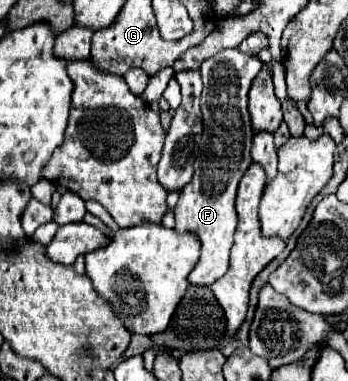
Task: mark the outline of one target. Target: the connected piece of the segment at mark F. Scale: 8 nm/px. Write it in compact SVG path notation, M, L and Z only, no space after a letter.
M223 50L217 56L209 58L201 66L203 76L203 94L201 94L201 112L203 112L203 140L201 150L195 160L195 176L183 188L177 208L175 208L175 230L177 232L193 232L201 242L201 260L189 274L189 284L193 286L211 286L219 280L229 268L229 250L233 246L233 232L237 228L235 214L235 192L241 176L251 166L251 122L247 112L247 94L253 78L261 70L261 60L257 56L243 54L241 50Z

